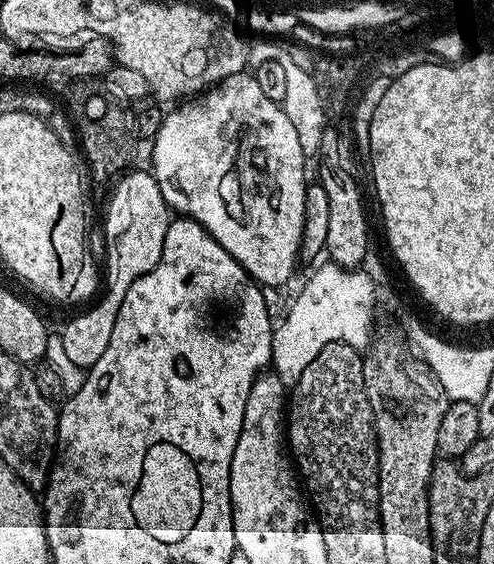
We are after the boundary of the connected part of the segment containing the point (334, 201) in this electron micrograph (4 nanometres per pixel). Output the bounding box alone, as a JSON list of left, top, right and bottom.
[316,125,370,270]

